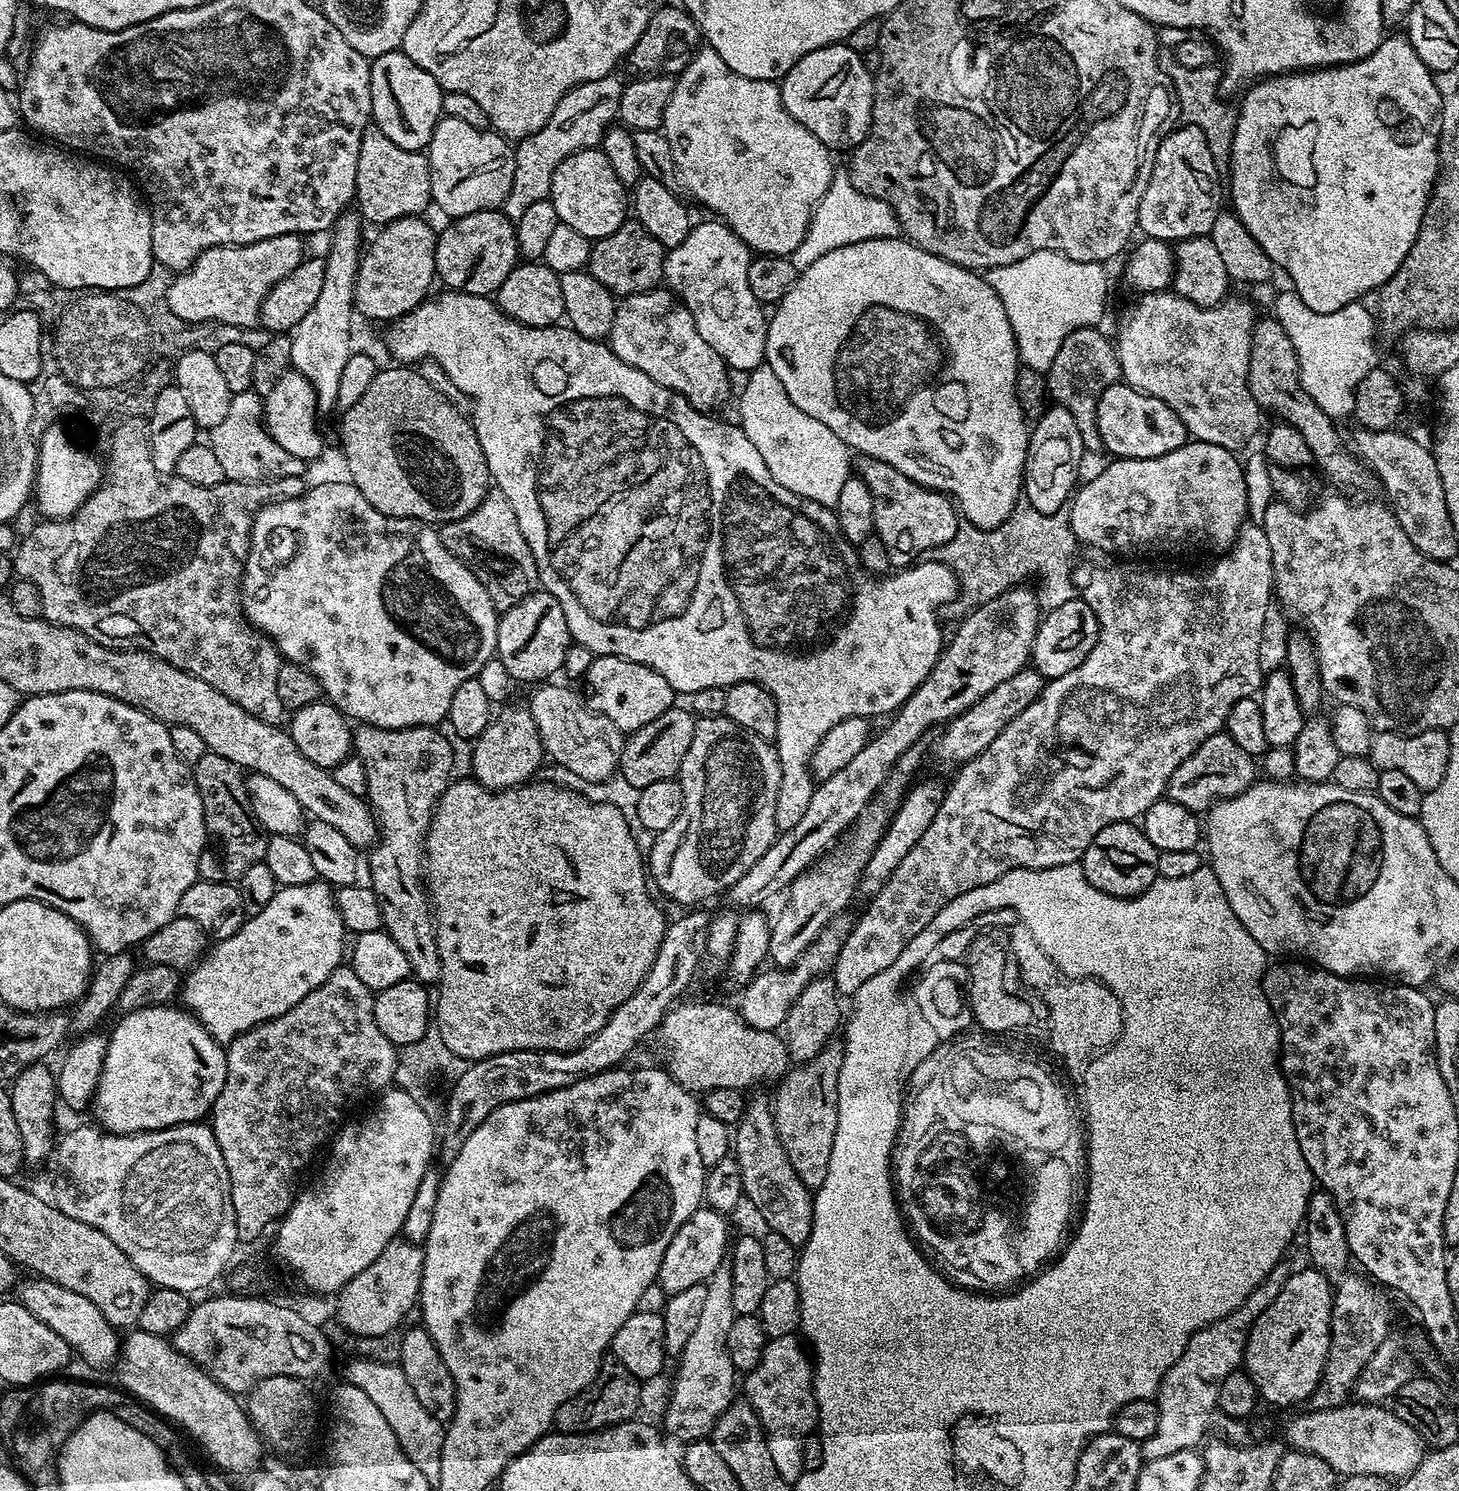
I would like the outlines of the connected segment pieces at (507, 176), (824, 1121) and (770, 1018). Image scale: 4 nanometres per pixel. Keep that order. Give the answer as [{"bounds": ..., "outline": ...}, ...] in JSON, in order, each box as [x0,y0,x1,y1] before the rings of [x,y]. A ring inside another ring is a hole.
[{"bounds":[426,116,516,218],"outline":[[[444,116],[434,126],[434,134],[428,143],[426,155],[432,187],[431,203],[437,204],[448,218],[474,214],[478,210],[499,209],[510,194],[510,186],[514,182],[516,153],[513,145],[495,130],[470,126],[459,118]]]},{"bounds":[772,1042,843,1190],"outline":[[[833,1042],[804,1064],[788,1069],[779,1081],[772,1113],[776,1119],[778,1138],[809,1190],[818,1189],[824,1172],[830,1170],[830,1150],[838,1130],[838,1074],[842,1070],[843,1047]]]},{"bounds":[738,915,851,1031],"outline":[[[839,915],[831,920],[820,932],[819,937],[814,940],[803,952],[802,957],[792,965],[791,968],[769,968],[759,971],[752,977],[745,988],[738,1009],[744,1020],[756,1029],[775,1031],[779,1029],[789,1013],[790,1006],[797,1000],[798,995],[805,989],[810,981],[817,977],[827,975],[833,965],[836,964],[837,956],[841,952],[844,940],[851,931],[851,919],[845,915]]]}]

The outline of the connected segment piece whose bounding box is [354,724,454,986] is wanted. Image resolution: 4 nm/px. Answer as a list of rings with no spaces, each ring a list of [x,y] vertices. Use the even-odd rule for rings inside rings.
[[[373,724],[357,727],[354,732],[354,752],[366,766],[366,797],[374,809],[379,825],[379,839],[367,853],[366,864],[372,867],[370,886],[378,898],[378,906],[384,919],[383,931],[398,942],[398,947],[406,953],[412,976],[425,986],[432,986],[440,979],[442,962],[436,941],[436,922],[432,901],[426,887],[426,876],[422,869],[426,864],[424,837],[432,825],[432,813],[440,802],[440,795],[448,789],[454,776],[454,757],[448,737],[439,727],[427,728],[375,728]]]

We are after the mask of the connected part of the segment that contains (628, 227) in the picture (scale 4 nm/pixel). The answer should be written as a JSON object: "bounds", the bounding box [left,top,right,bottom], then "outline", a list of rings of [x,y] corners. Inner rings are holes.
{"bounds":[586,222,665,298],"outline":[[[626,222],[614,230],[614,234],[606,234],[606,238],[595,241],[588,259],[586,271],[598,278],[606,290],[610,290],[617,298],[633,296],[639,292],[649,292],[652,288],[661,287],[664,280],[665,248],[642,227],[635,222]]]}

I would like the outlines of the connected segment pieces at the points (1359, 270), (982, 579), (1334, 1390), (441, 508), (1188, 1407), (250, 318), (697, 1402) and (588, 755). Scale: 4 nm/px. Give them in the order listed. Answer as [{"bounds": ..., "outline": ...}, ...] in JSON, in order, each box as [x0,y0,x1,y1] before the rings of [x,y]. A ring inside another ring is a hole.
[{"bounds":[1226,34,1442,314],"outline":[[[1388,34],[1374,54],[1358,62],[1340,64],[1336,68],[1313,68],[1282,76],[1270,76],[1253,83],[1244,94],[1244,101],[1240,104],[1240,117],[1235,117],[1234,120],[1232,154],[1227,166],[1227,171],[1232,172],[1232,177],[1229,180],[1227,177],[1226,180],[1230,189],[1230,204],[1232,200],[1231,211],[1257,240],[1275,267],[1292,279],[1291,287],[1300,295],[1302,302],[1310,306],[1310,310],[1318,314],[1330,314],[1334,310],[1342,310],[1342,306],[1347,304],[1363,301],[1364,295],[1379,290],[1396,273],[1398,266],[1402,266],[1406,254],[1410,254],[1410,246],[1414,246],[1418,238],[1428,198],[1432,195],[1432,185],[1436,183],[1442,167],[1442,94],[1436,85],[1435,75],[1428,69],[1426,62],[1422,62],[1422,58],[1414,54],[1414,50],[1408,45],[1407,35]]]},{"bounds":[938,498,1078,606],"outline":[[[1021,498],[1016,501],[1014,510],[1008,515],[1006,522],[1002,522],[996,528],[975,528],[973,524],[969,524],[967,522],[961,523],[960,529],[954,534],[954,538],[950,538],[950,542],[946,542],[942,547],[940,547],[938,550],[938,556],[943,563],[947,564],[948,567],[951,568],[953,574],[956,575],[959,587],[962,589],[962,600],[964,596],[964,600],[968,603],[968,606],[984,604],[988,600],[993,600],[995,596],[1002,594],[1007,588],[1014,588],[1023,585],[1025,582],[1028,582],[1028,579],[1030,579],[1031,576],[1036,575],[1044,576],[1045,582],[1048,583],[1049,590],[1052,591],[1052,596],[1054,598],[1053,601],[1059,602],[1069,599],[1074,592],[1074,584],[1072,588],[1072,559],[1076,556],[1076,548],[1078,549],[1078,541],[1076,539],[1076,535],[1072,532],[1072,526],[1067,515],[1057,514],[1051,516],[1050,514],[1042,514],[1042,510],[1034,510],[1034,506],[1030,506],[1030,502],[1028,500]]]},{"bounds":[1310,1275,1392,1409],"outline":[[[1352,1275],[1341,1276],[1332,1293],[1330,1350],[1324,1373],[1310,1401],[1313,1409],[1341,1407],[1349,1403],[1366,1362],[1374,1358],[1374,1350],[1378,1350],[1390,1336],[1388,1323],[1392,1320],[1392,1308],[1383,1296],[1385,1293],[1367,1275]]]},{"bounds":[340,366,490,526],"outline":[[[392,366],[396,368],[381,367],[376,373],[374,382],[370,382],[370,387],[366,389],[366,394],[362,394],[362,398],[358,398],[358,402],[354,402],[354,406],[343,409],[340,420],[340,444],[344,447],[344,464],[348,467],[347,479],[362,494],[362,498],[366,498],[366,502],[370,502],[370,506],[374,506],[374,510],[378,510],[387,516],[394,518],[402,518],[403,520],[422,520],[426,524],[439,526],[449,524],[458,518],[466,518],[466,514],[470,514],[483,502],[484,497],[490,491],[490,477],[488,474],[488,463],[486,462],[486,454],[482,450],[482,442],[478,442],[478,434],[472,426],[472,421],[467,415],[464,416],[447,400],[441,389],[435,388],[424,376],[423,371],[414,369],[412,366]]]},{"bounds":[1140,1262,1293,1460],"outline":[[[1288,1262],[1276,1264],[1268,1277],[1248,1295],[1246,1302],[1238,1306],[1238,1310],[1226,1314],[1226,1318],[1210,1322],[1193,1334],[1182,1350],[1182,1358],[1178,1358],[1178,1362],[1174,1362],[1174,1366],[1170,1366],[1160,1380],[1158,1430],[1154,1430],[1154,1434],[1140,1444],[1140,1455],[1144,1460],[1166,1458],[1169,1454],[1178,1454],[1178,1450],[1193,1450],[1205,1439],[1203,1436],[1208,1432],[1212,1412],[1214,1416],[1217,1411],[1218,1386],[1226,1382],[1226,1374],[1237,1371],[1243,1365],[1249,1330],[1254,1326],[1258,1314],[1267,1310],[1270,1302],[1282,1294],[1282,1286],[1293,1271],[1293,1265],[1288,1265]]]},{"bounds":[167,232,306,330],"outline":[[[291,232],[253,244],[227,244],[206,250],[185,272],[179,273],[173,279],[176,280],[173,284],[167,285],[167,311],[171,315],[173,312],[175,319],[185,324],[229,324],[245,330],[252,330],[252,327],[255,329],[260,318],[260,307],[268,291],[278,282],[282,282],[282,278],[286,278],[286,274],[290,274],[290,270],[294,270],[305,259],[306,251],[304,252],[304,244],[300,240],[303,239],[297,233]]]},{"bounds":[663,1263,738,1442],"outline":[[[731,1263],[720,1264],[706,1283],[708,1289],[704,1308],[694,1335],[690,1342],[686,1342],[686,1350],[678,1357],[677,1364],[680,1365],[676,1368],[676,1381],[672,1384],[668,1409],[664,1412],[663,1431],[669,1437],[677,1436],[680,1442],[705,1439],[716,1425],[717,1418],[732,1405],[732,1387],[735,1384],[737,1387],[738,1384],[738,1373],[730,1362],[730,1350],[726,1346],[730,1326],[734,1326],[737,1318],[734,1310]]]},{"bounds":[530,682,625,784],"outline":[[[556,682],[541,683],[537,687],[540,689],[533,694],[532,701],[530,701],[534,726],[538,726],[538,734],[544,744],[547,759],[561,764],[566,771],[573,772],[578,779],[589,780],[592,784],[598,783],[599,780],[608,780],[612,775],[615,777],[620,766],[620,755],[624,749],[625,733],[620,732],[618,726],[614,726],[614,722],[610,722],[610,718],[592,711],[587,703],[581,697],[579,700],[570,689],[552,683]]]}]

